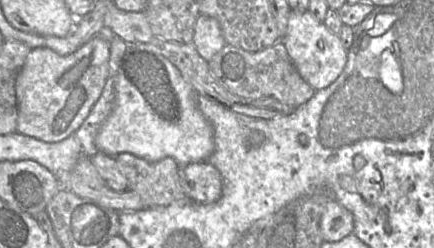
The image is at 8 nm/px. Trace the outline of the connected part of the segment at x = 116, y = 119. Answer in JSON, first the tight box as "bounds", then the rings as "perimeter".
{"bounds":[95,42,215,166],"perimeter":[[[135,42],[128,48],[115,76],[115,99],[111,113],[101,126],[95,144],[99,151],[110,156],[133,154],[147,161],[171,158],[180,166],[207,162],[215,149],[213,128],[198,108],[194,88],[182,76],[154,43]]]}

